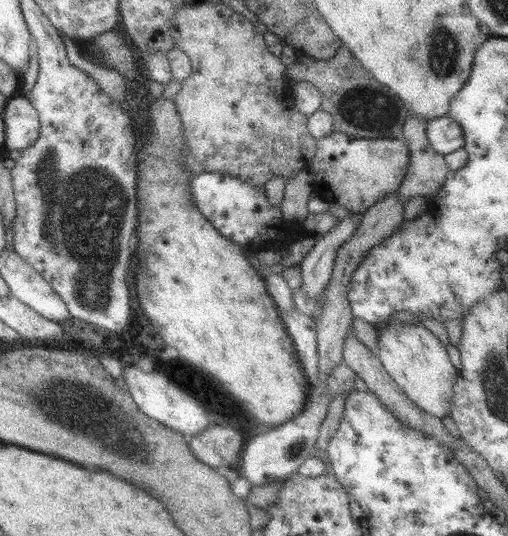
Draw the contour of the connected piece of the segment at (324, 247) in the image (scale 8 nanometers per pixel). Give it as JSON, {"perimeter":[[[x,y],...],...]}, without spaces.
{"perimeter":[[[353,211],[343,219],[338,219],[336,225],[321,235],[323,238],[315,242],[298,264],[302,278],[301,289],[307,300],[315,302],[321,291],[328,286],[335,253],[341,243],[353,235],[359,222],[361,222],[360,214]]]}

